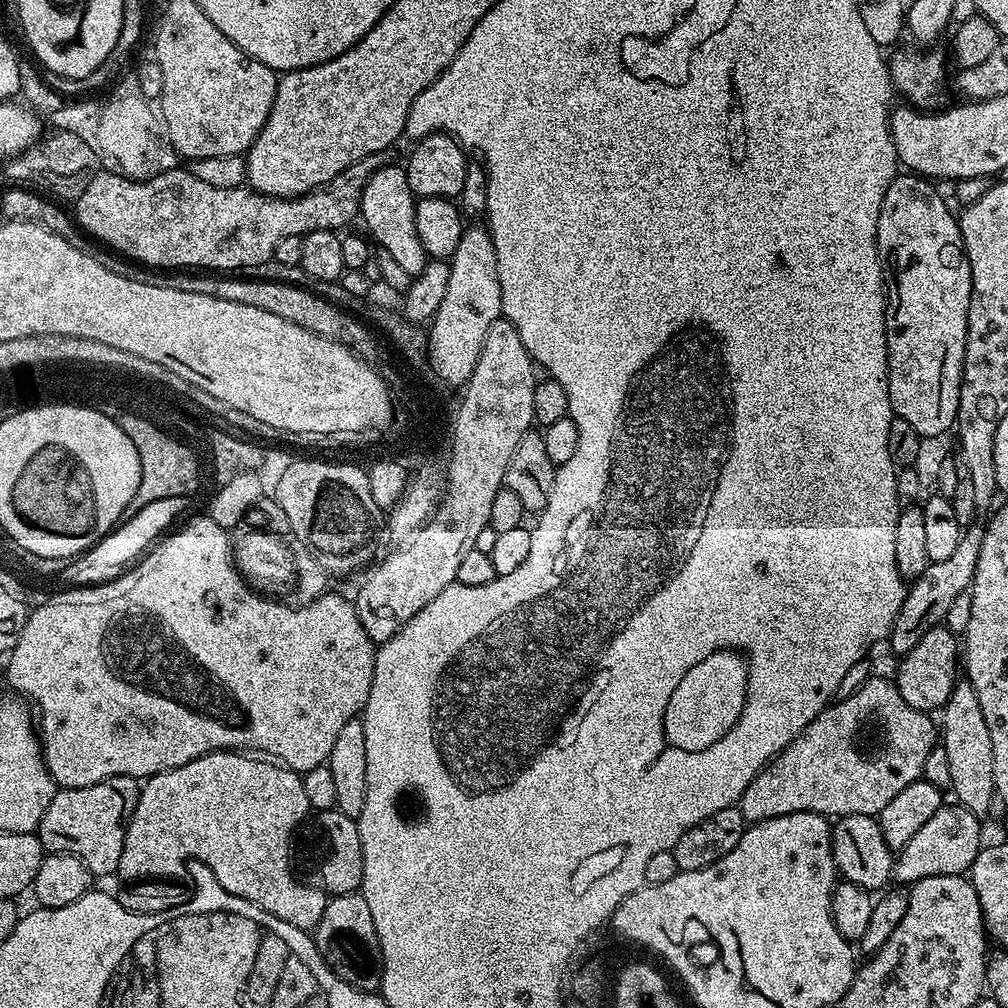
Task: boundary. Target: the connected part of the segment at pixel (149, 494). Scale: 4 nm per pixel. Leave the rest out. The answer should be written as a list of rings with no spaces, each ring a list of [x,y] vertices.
[[[128,417],[128,420],[118,420],[118,423],[120,429],[126,434],[126,438],[134,442],[134,450],[138,450],[140,463],[138,490],[134,490],[134,498],[130,498],[126,506],[124,520],[134,518],[140,510],[145,509],[152,502],[176,498],[176,492],[182,493],[182,490],[188,490],[194,486],[194,464],[184,448],[172,443],[172,440],[168,440],[166,436],[160,436],[160,433],[156,432],[151,424],[144,423],[144,420]]]

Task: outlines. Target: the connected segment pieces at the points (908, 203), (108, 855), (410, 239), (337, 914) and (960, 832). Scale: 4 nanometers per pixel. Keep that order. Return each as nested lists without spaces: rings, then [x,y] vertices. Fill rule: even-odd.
[[[898,174],[882,198],[876,227],[876,249],[886,277],[886,346],[888,347],[888,393],[895,419],[910,422],[922,438],[953,431],[958,414],[960,375],[968,333],[972,297],[972,271],[960,238],[959,219],[940,197],[935,183],[921,175]]]
[[[111,776],[94,786],[60,788],[56,797],[50,802],[50,806],[46,806],[46,814],[42,814],[42,822],[38,829],[45,853],[65,852],[67,856],[78,858],[88,867],[93,877],[113,875],[122,858],[122,846],[126,838],[128,822],[136,809],[140,790],[141,785],[134,776]]]
[[[385,166],[373,174],[370,182],[366,182],[366,190],[362,190],[359,215],[359,219],[364,220],[368,227],[367,235],[377,245],[385,247],[391,257],[412,277],[422,274],[430,259],[422,242],[418,242],[418,229],[414,227],[416,201],[417,197],[412,195],[408,185],[407,171],[403,167]]]
[[[357,890],[350,894],[332,896],[329,899],[326,910],[322,910],[322,918],[314,930],[314,939],[316,949],[320,951],[320,956],[328,963],[328,969],[335,976],[342,978],[352,988],[360,988],[363,992],[376,992],[384,973],[384,959],[378,940],[379,933],[378,930],[374,930],[374,918],[370,914],[370,906],[366,898]]]
[[[955,802],[941,803],[938,814],[933,814],[925,825],[895,853],[895,864],[892,875],[896,880],[900,879],[904,886],[911,886],[922,878],[934,878],[938,874],[950,874],[951,876],[963,876],[969,871],[974,858],[980,852],[981,817],[976,816],[970,810],[966,810]]]

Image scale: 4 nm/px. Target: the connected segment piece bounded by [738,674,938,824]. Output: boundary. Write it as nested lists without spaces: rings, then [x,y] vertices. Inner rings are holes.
[[[879,674],[873,675],[858,690],[854,690],[854,694],[837,699],[822,709],[814,722],[806,725],[798,738],[783,748],[758,773],[754,782],[746,786],[738,801],[742,818],[748,824],[757,824],[795,812],[817,812],[829,818],[848,815],[879,817],[881,810],[896,795],[902,794],[906,786],[923,777],[926,754],[930,754],[930,750],[938,744],[938,724],[932,719],[929,713],[914,710],[914,706],[902,698],[891,679],[883,680]]]

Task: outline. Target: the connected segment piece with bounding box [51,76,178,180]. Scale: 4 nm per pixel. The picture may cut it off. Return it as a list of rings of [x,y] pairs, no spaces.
[[[128,76],[118,81],[116,88],[109,90],[108,96],[88,99],[76,98],[54,109],[51,127],[82,138],[82,142],[94,150],[97,161],[107,171],[128,176],[131,180],[149,180],[151,176],[173,171],[177,167],[176,148],[168,141],[168,134],[153,101],[151,104],[144,97],[134,77]]]

